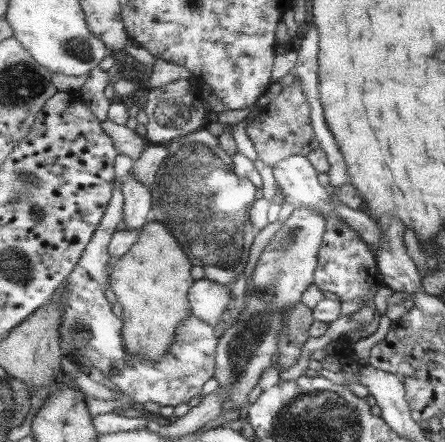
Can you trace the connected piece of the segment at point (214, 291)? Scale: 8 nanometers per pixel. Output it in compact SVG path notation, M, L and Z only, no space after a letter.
M199 279L193 281L189 287L188 303L191 305L192 316L213 325L221 319L223 311L227 311L229 304L232 304L232 294L221 284Z

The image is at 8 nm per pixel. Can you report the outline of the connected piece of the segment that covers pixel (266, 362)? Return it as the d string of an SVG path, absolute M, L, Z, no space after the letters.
M297 208L291 212L281 228L270 238L269 243L253 268L251 282L245 288L245 306L232 326L224 330L216 344L217 393L221 391L223 402L221 412L240 408L248 404L247 395L257 384L261 373L275 365L278 331L285 307L300 302L301 295L312 286L313 272L318 264L318 256L327 220L318 212L307 208Z

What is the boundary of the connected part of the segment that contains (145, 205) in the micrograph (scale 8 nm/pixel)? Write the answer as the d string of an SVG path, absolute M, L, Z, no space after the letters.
M133 172L121 178L122 191L124 192L124 221L125 229L135 231L146 224L150 212L151 198L149 188L137 183L133 179Z

